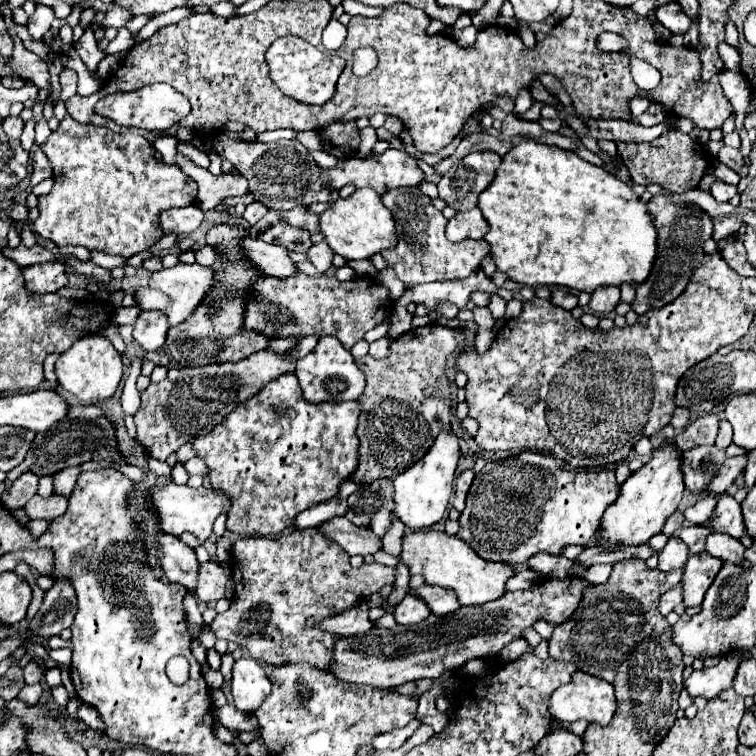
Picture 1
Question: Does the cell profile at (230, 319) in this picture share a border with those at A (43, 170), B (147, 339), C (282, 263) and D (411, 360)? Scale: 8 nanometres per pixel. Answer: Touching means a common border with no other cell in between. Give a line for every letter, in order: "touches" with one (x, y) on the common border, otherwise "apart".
A: apart
B: touches (164, 340)
C: touches (251, 258)
D: apart

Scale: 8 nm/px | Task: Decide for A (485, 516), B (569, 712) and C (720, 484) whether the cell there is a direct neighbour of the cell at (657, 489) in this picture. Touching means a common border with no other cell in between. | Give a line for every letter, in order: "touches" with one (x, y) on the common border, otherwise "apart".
A: touches (609, 506)
B: apart
C: apart

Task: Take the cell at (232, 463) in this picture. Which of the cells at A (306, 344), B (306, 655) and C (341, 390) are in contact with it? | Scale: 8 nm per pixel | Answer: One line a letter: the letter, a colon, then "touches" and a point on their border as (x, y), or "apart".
A: apart
B: touches (259, 536)
C: touches (319, 401)

